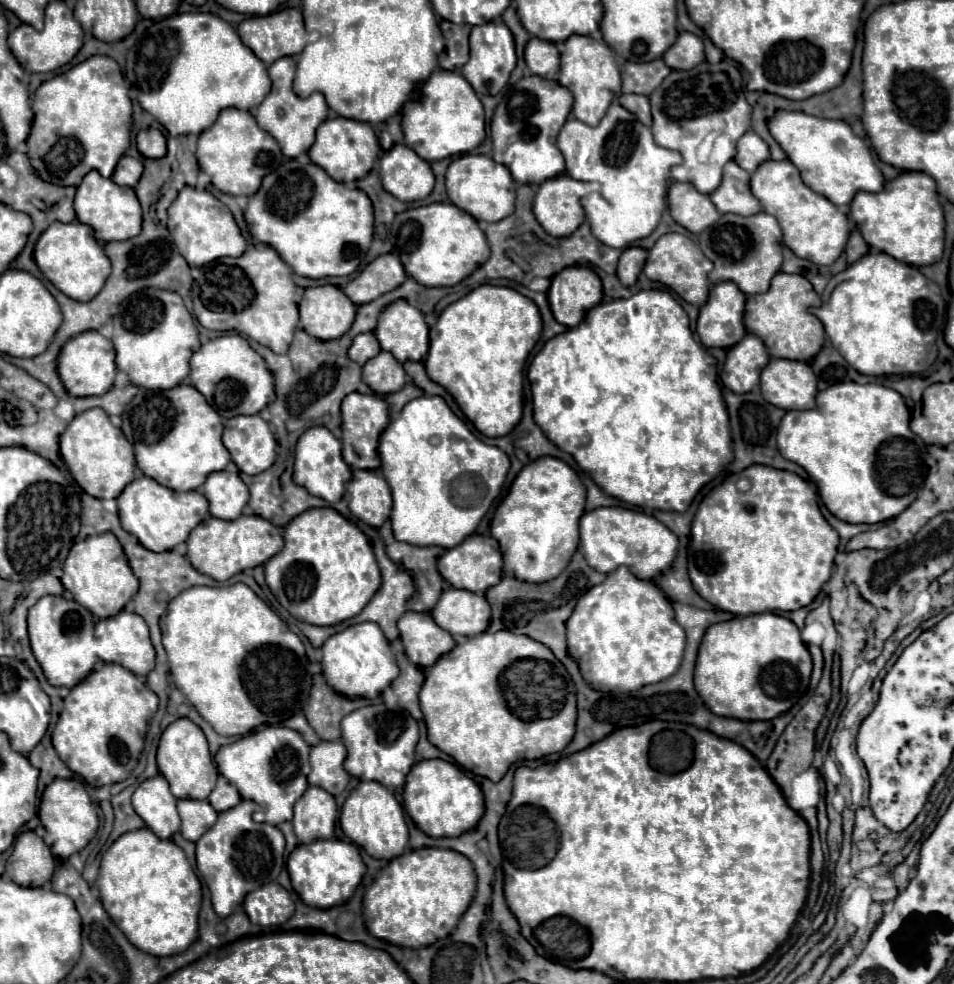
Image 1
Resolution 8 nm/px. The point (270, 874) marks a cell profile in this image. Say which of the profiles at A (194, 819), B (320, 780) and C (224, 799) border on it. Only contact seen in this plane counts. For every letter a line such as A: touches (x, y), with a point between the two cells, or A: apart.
A: touches (209, 828)
B: apart
C: touches (230, 807)

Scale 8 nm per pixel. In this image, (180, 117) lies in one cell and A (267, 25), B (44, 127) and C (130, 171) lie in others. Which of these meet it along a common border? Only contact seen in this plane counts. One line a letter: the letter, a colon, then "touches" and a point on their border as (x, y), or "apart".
A: touches (250, 49)
B: touches (128, 87)
C: apart

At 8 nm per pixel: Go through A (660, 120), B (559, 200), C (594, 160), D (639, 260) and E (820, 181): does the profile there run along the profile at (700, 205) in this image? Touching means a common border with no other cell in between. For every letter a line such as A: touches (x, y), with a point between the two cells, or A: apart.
A: touches (693, 185)
B: apart
C: touches (666, 198)
D: apart
E: apart

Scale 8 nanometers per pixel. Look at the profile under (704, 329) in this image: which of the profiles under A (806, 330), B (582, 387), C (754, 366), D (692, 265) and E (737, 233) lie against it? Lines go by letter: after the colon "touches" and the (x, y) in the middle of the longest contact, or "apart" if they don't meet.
A: touches (745, 303)
B: touches (700, 341)
C: touches (738, 341)
D: touches (707, 296)
E: touches (732, 282)

